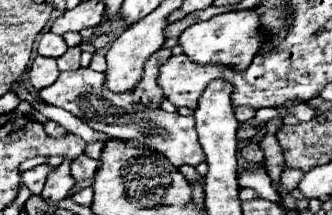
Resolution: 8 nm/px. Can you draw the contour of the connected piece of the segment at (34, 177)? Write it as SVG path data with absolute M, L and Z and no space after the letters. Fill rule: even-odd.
M38 165L38 167L30 169L30 171L20 173L22 183L30 189L32 195L40 195L40 191L42 191L42 187L44 187L44 181L46 181L46 175L48 175L50 169L52 169L50 165Z

